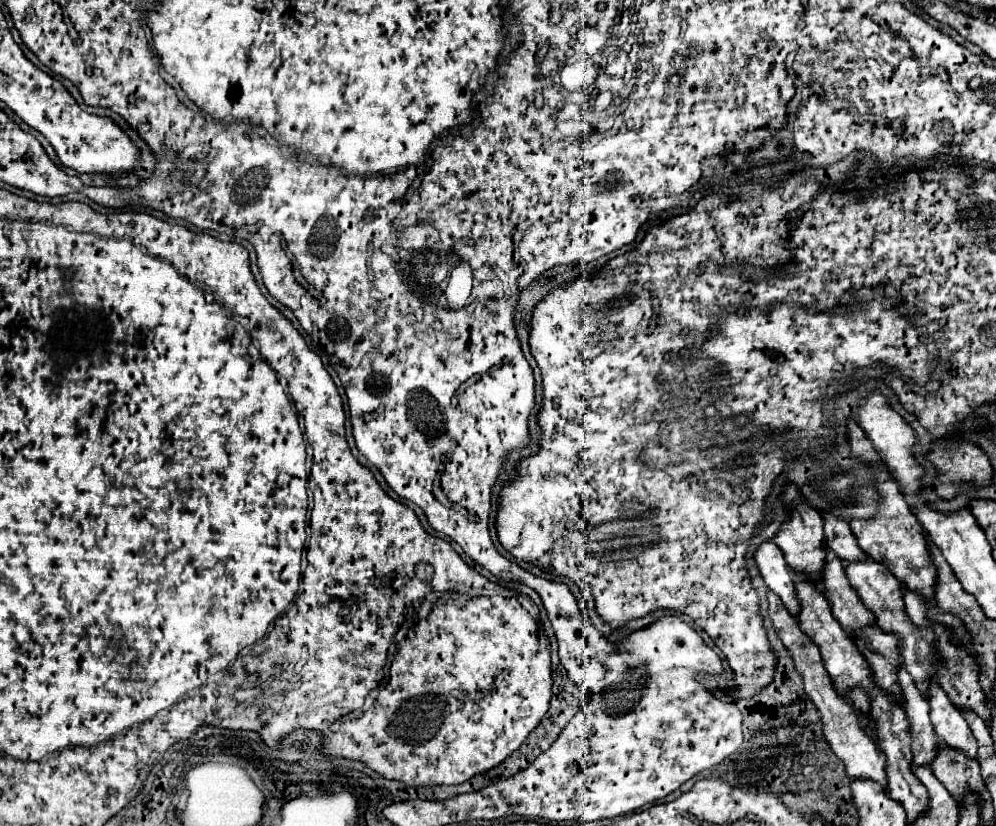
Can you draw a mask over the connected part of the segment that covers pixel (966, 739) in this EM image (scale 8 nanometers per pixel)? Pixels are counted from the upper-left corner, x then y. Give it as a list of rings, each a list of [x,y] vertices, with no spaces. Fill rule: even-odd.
[[[931,682],[929,706],[935,734],[943,740],[943,744],[963,752],[971,760],[977,760],[977,740],[973,740],[969,724],[965,722],[961,712],[957,712],[957,708],[949,704],[949,698],[937,682]]]

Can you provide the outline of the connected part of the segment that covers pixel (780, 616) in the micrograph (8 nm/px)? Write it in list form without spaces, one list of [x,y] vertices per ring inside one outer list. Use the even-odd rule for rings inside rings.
[[[773,592],[767,594],[769,598],[769,616],[773,620],[773,626],[779,634],[779,638],[783,640],[785,648],[789,650],[795,668],[801,672],[803,676],[803,684],[805,684],[805,692],[809,694],[809,698],[813,700],[813,704],[819,708],[821,712],[821,722],[823,722],[823,732],[825,732],[825,740],[831,744],[833,752],[837,754],[837,758],[843,760],[847,774],[851,778],[861,778],[861,780],[873,780],[879,782],[883,786],[883,790],[887,792],[887,774],[885,774],[885,754],[881,752],[881,748],[877,748],[877,744],[873,742],[873,738],[865,732],[859,712],[847,702],[843,700],[833,686],[833,680],[829,676],[829,672],[823,666],[821,654],[817,644],[799,628],[799,622],[795,618],[789,616],[787,608],[781,604],[779,596],[775,596]]]

